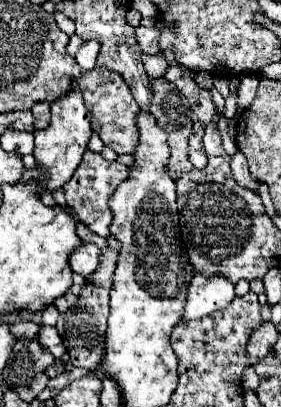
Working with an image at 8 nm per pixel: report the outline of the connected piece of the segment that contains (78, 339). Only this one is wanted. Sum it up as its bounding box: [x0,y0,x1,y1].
[56,248,118,370]

